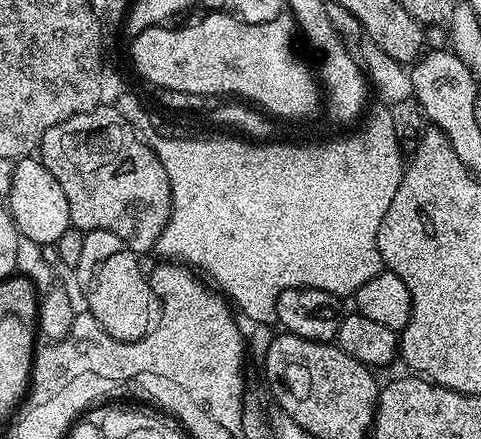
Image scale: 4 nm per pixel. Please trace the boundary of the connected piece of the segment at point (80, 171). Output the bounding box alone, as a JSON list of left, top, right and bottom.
[41,104,171,256]

